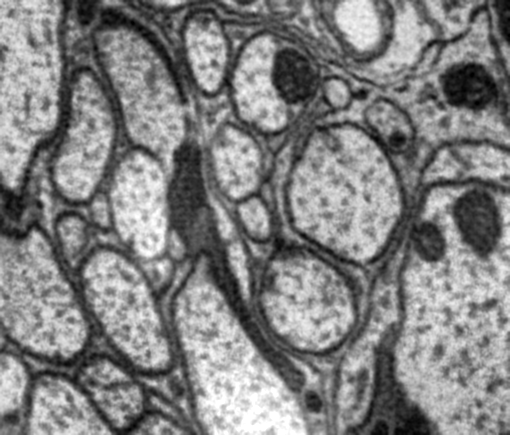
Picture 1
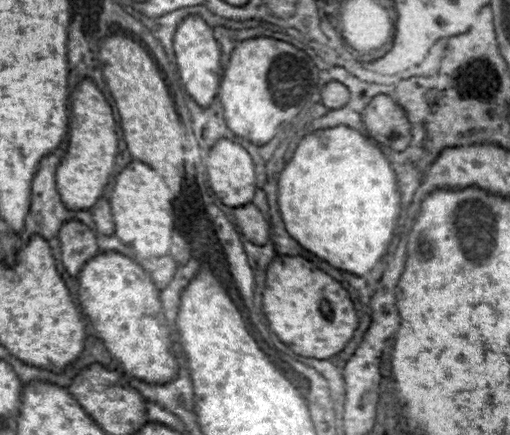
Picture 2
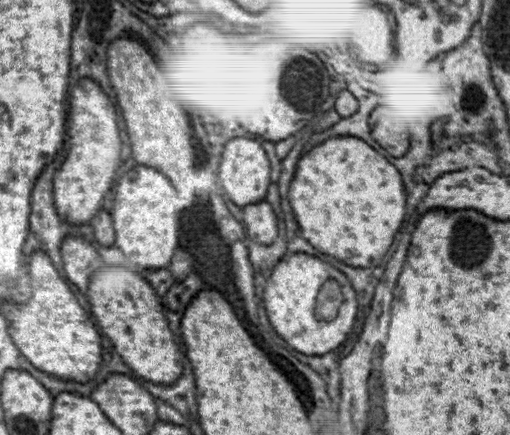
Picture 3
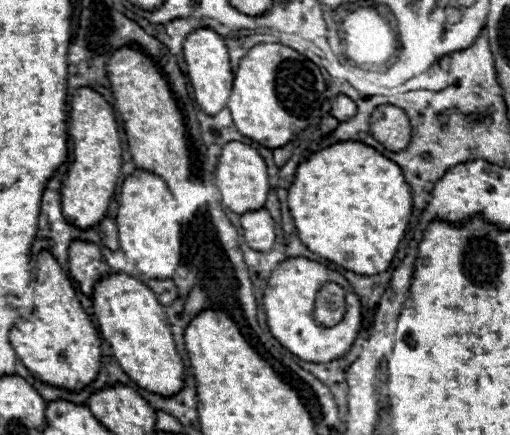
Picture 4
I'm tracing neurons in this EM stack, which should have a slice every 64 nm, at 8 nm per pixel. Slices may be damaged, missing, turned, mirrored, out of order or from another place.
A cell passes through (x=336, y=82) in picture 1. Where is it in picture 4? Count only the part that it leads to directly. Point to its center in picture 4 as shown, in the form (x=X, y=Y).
(x=343, y=108)

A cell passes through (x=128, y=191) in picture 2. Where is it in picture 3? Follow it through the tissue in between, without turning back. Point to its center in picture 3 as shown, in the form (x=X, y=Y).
(x=147, y=215)

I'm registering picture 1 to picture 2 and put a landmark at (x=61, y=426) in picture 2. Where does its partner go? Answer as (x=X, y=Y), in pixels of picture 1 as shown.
(x=74, y=425)

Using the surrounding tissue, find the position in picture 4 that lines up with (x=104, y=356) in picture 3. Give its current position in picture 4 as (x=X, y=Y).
(x=100, y=358)

